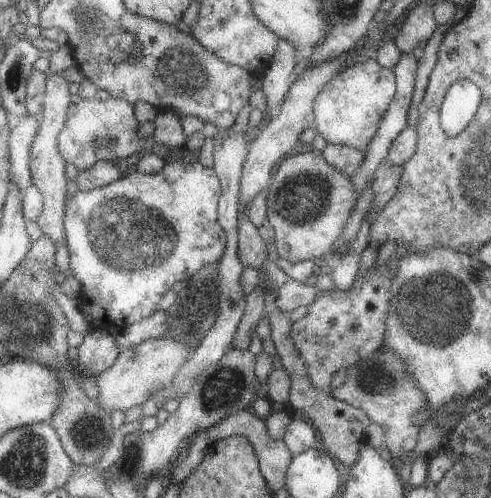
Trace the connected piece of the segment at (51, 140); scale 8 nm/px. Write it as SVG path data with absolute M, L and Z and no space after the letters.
M54 73L46 79L46 91L40 95L40 103L42 103L42 115L40 115L40 123L38 123L38 131L30 143L30 151L28 151L28 167L30 167L30 175L32 175L32 185L38 187L38 191L42 193L42 211L36 217L36 225L42 231L42 235L50 237L54 241L54 245L58 247L58 243L64 241L64 203L66 203L66 179L64 179L64 165L66 161L62 159L60 151L58 151L58 133L66 121L66 109L70 103L70 93L68 93L68 81L60 75Z

